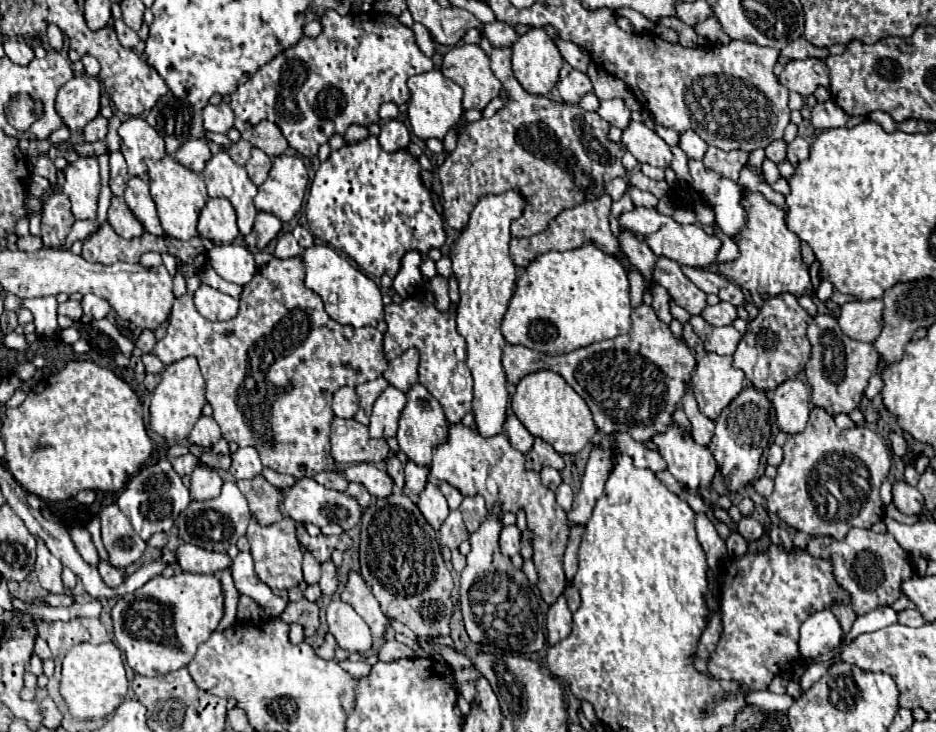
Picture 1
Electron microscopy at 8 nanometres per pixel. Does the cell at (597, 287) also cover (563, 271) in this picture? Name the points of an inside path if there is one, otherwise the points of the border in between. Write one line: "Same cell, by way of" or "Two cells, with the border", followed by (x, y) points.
Same cell, by way of (576, 278)

